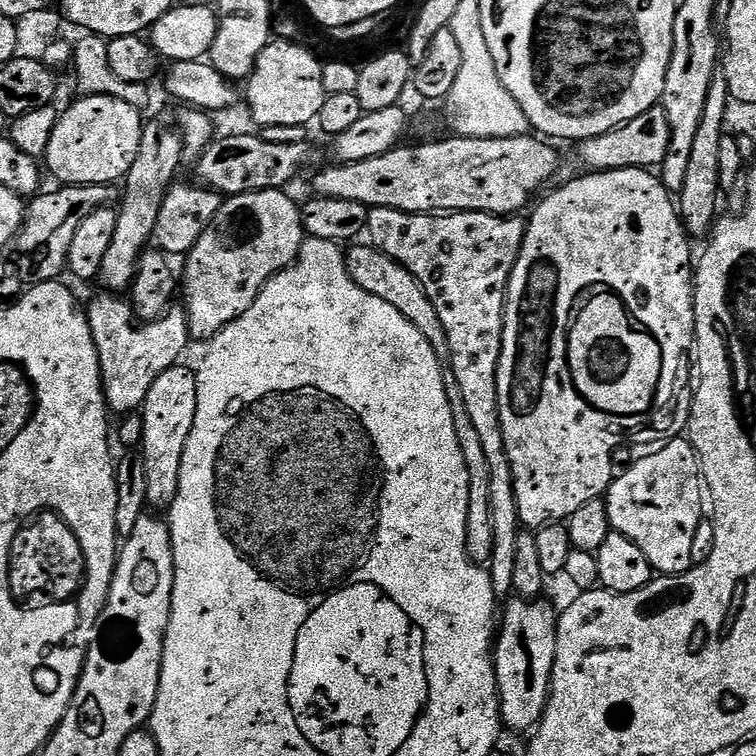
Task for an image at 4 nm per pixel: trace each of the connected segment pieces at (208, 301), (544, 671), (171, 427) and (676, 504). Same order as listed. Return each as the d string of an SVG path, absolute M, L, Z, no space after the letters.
M267 188L227 197L218 214L214 214L210 226L206 226L198 242L194 242L186 254L184 276L182 272L182 307L188 313L188 330L193 341L207 342L218 335L227 324L234 322L234 318L250 310L254 298L258 298L270 277L277 276L296 261L306 239L304 217L301 205L296 205L286 193L279 188Z
M512 598L507 604L508 609L505 612L503 609L494 640L500 718L505 729L527 733L540 723L544 707L548 705L552 671L556 665L556 612L544 598Z
M177 362L173 368L158 374L158 382L150 386L142 405L144 417L144 439L142 453L146 468L146 500L153 508L167 509L172 499L178 494L178 478L182 470L182 454L186 450L186 442L190 438L190 430L194 426L194 414L198 410L198 386L195 371L190 367L183 368L183 363Z
M672 438L657 448L657 452L642 457L613 479L606 493L608 523L646 554L653 573L677 576L693 567L692 551L706 496L702 491L700 458L691 440Z

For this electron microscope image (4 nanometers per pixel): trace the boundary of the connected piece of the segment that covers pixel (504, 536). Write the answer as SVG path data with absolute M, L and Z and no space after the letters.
M373 208L368 213L367 235L371 243L394 258L426 290L444 331L443 343L448 344L446 360L452 363L450 375L458 378L458 387L462 390L462 399L466 402L466 411L470 413L470 422L478 430L478 438L486 453L486 462L490 465L490 522L494 525L494 550L492 563L487 565L492 579L492 589L498 598L513 595L514 558L518 550L518 534L522 531L518 502L514 494L514 474L510 470L510 458L506 454L506 442L502 438L502 422L498 410L498 362L502 350L502 330L504 329L504 299L508 293L510 274L514 262L520 253L524 241L523 219L511 216L494 216L491 212L449 212L447 214L413 214L399 212L393 208Z

